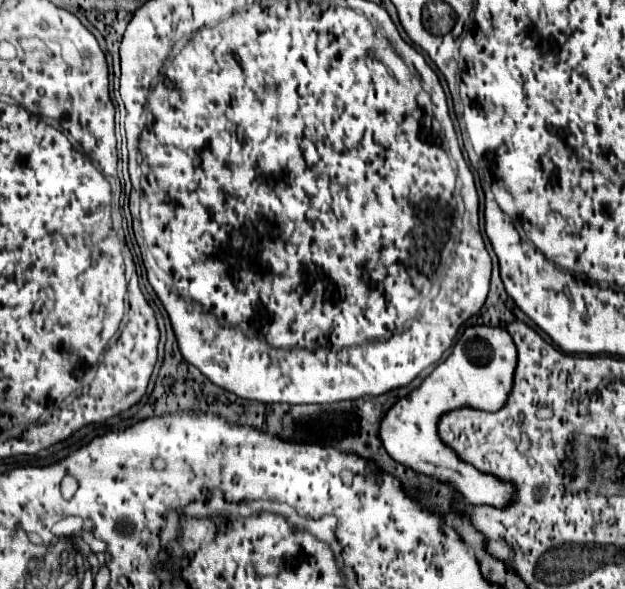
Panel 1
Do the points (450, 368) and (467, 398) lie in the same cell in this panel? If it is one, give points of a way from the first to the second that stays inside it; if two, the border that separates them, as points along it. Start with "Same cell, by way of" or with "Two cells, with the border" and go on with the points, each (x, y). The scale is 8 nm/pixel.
Same cell, by way of (459, 383)

